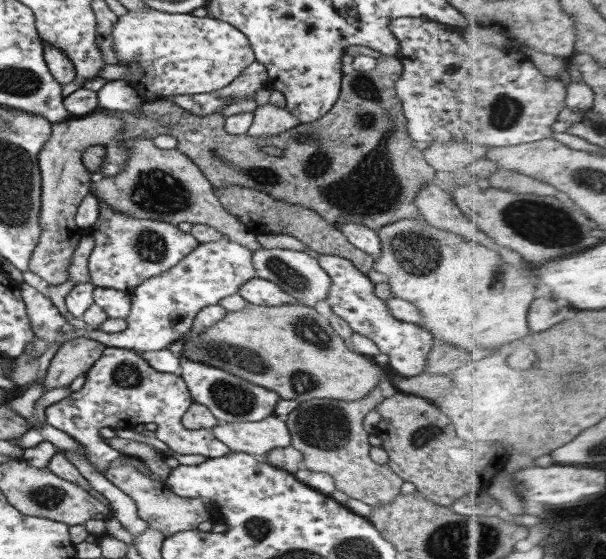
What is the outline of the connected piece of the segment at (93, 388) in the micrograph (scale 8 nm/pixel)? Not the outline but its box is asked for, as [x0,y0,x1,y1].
[43,347,228,474]

